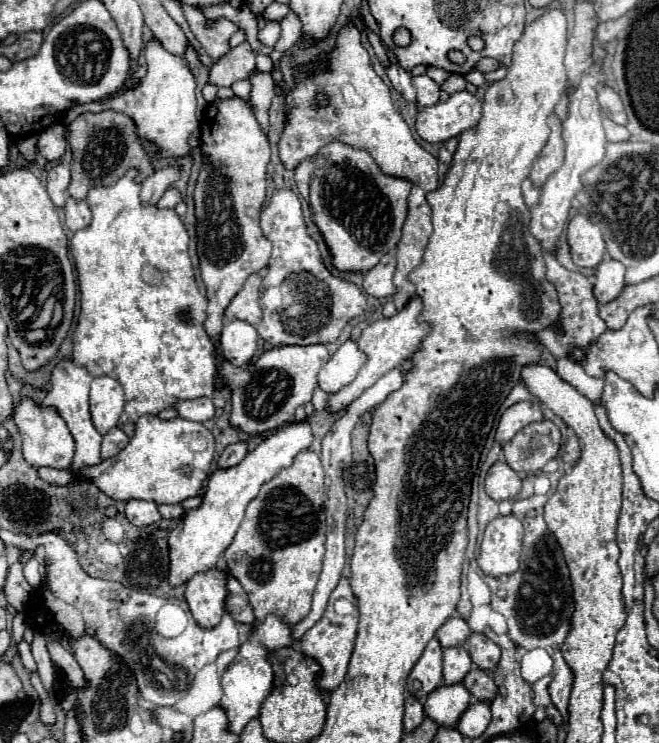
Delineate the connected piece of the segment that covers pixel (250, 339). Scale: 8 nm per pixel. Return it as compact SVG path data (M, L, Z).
M232 320L222 328L220 350L222 356L234 366L244 366L252 360L258 348L258 332L244 320Z

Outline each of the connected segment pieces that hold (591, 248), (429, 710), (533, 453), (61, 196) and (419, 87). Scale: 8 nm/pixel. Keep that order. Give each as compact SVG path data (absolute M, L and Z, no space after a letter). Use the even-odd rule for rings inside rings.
M576 214L568 224L568 244L572 248L572 260L584 268L596 268L602 262L606 244L600 228L588 214Z
M462 682L458 684L440 684L436 690L432 690L424 702L424 712L428 718L436 720L440 726L450 724L454 726L458 722L458 716L470 706L472 694L466 690Z
M550 420L522 428L504 446L504 460L516 472L538 472L560 450L560 430Z
M60 162L54 164L48 170L48 182L46 182L54 208L64 208L66 196L68 196L68 184L70 184L70 168Z
M426 74L414 76L414 86L418 92L418 106L432 106L438 102L440 86L434 80L430 80Z

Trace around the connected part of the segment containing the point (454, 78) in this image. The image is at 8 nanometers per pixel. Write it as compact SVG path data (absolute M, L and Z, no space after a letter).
M450 74L450 78L442 84L442 90L448 94L454 94L454 92L464 90L464 86L466 86L466 80L462 74Z

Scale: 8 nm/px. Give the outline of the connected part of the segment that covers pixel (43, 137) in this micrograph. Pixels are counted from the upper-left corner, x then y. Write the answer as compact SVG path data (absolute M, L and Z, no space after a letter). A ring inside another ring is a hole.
M62 123L50 124L38 138L38 152L46 160L60 160L66 152L66 138Z

